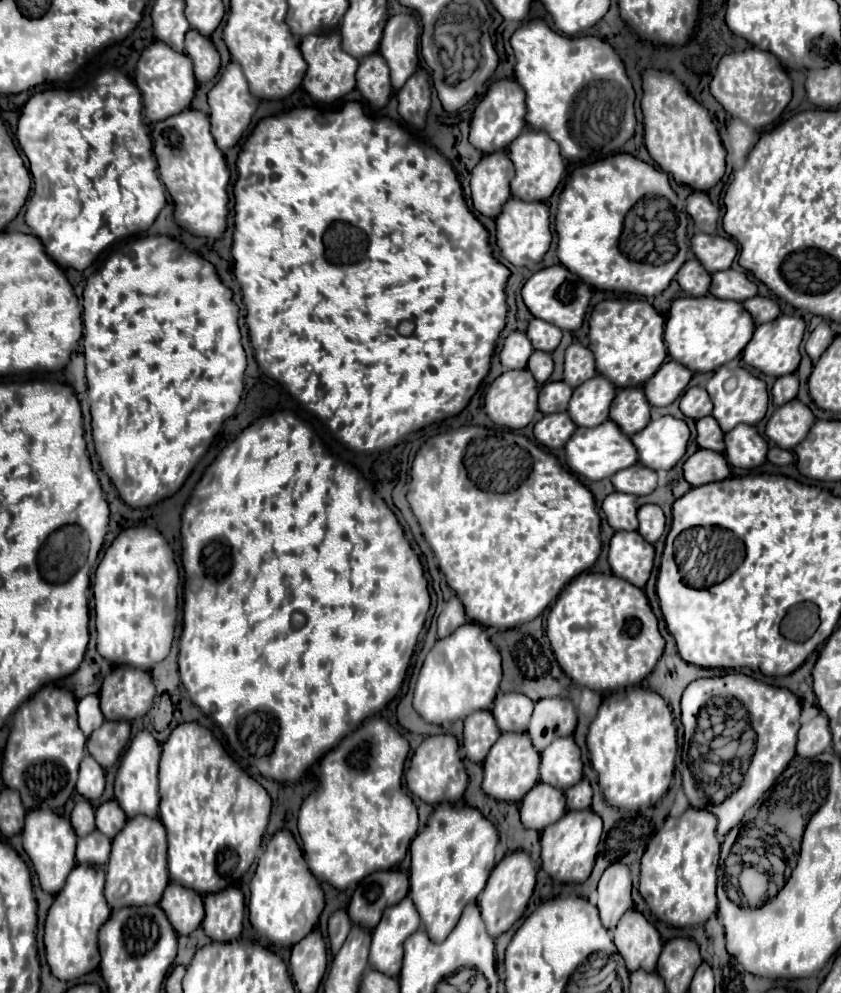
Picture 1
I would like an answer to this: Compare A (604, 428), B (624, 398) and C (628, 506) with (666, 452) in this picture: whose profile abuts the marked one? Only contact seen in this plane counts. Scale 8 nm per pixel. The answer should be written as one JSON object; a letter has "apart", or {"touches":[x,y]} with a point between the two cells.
{"A":{"touches":[634,447]},"B":{"touches":[643,427]},"C":"apart"}

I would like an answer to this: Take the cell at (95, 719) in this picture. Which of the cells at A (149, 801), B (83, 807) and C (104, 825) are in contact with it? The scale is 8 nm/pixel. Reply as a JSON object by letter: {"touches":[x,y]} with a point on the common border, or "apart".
{"A":"apart","B":"apart","C":"apart"}

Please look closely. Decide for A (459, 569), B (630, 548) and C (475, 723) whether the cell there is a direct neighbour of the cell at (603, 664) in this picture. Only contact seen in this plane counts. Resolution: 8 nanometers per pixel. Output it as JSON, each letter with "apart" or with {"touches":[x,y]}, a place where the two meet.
{"A":{"touches":[564,586]},"B":{"touches":[627,580]},"C":"apart"}

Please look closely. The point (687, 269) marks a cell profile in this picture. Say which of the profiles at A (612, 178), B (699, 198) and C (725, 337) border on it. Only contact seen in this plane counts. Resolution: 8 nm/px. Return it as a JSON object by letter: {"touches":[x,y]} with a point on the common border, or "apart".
{"A":{"touches":[679,267]},"B":"apart","C":{"touches":[695,296]}}

